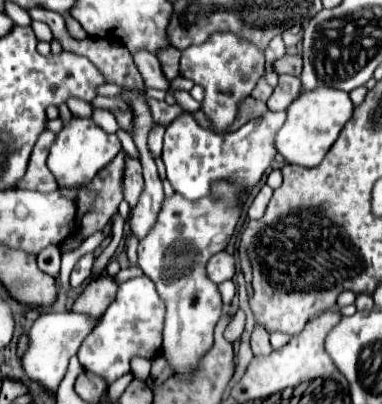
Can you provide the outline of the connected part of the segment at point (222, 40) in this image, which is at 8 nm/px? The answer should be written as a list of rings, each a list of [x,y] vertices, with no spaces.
[[[230,31],[212,33],[206,39],[206,43],[190,45],[188,49],[182,51],[180,61],[180,75],[192,79],[196,85],[204,89],[200,111],[206,115],[206,119],[212,123],[212,131],[218,135],[228,133],[228,127],[234,123],[238,115],[240,103],[252,93],[258,79],[264,75],[264,69],[266,69],[264,51],[260,51],[254,43]]]

